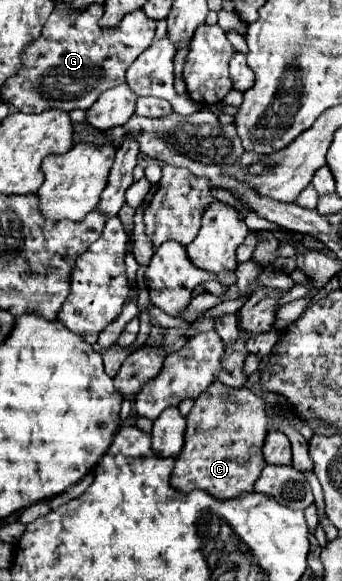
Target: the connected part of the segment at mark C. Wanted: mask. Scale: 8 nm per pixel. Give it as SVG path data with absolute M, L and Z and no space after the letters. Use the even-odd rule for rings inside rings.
M213 381L203 391L187 415L185 445L171 473L171 487L179 491L205 489L219 499L237 497L243 491L253 491L263 469L263 441L267 435L267 407L247 387L227 387Z

